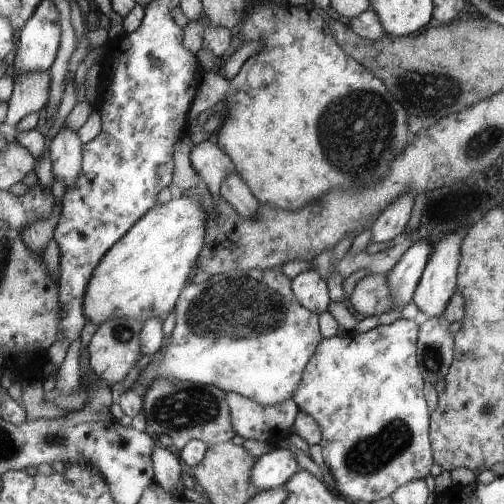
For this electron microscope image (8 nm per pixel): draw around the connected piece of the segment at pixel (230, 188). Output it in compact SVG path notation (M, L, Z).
M237 172L226 175L225 179L221 180L220 196L244 218L252 217L258 210L258 200Z

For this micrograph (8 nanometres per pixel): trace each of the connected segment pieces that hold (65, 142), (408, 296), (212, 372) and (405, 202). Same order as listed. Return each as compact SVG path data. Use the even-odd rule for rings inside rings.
M64 125L53 137L50 144L53 176L62 178L65 188L73 190L81 167L83 142L77 130Z
M426 239L412 243L398 264L387 274L394 309L402 309L412 302L434 245L433 241Z
M232 269L227 273L218 273L212 275L208 280L195 284L190 283L190 286L186 286L182 289L180 294L180 300L177 304L175 326L169 336L169 343L161 347L161 351L158 351L152 357L149 364L144 366L140 370L139 376L136 381L129 387L134 389L142 398L148 393L150 385L153 385L157 378L169 379L173 383L179 383L188 381L191 383L200 383L203 385L214 385L219 389L225 390L227 393L232 391L250 400L256 401L264 406L281 403L282 401L290 400L293 398L293 394L300 388L301 378L303 377L305 366L311 360L313 354L317 350L317 346L322 342L323 336L319 325L319 314L314 314L314 311L308 310L301 305L301 302L297 299L297 295L294 294L292 287L292 280L281 269Z
M410 192L402 194L386 210L383 210L376 220L370 224L372 242L388 242L404 232L410 213L414 206L414 195Z

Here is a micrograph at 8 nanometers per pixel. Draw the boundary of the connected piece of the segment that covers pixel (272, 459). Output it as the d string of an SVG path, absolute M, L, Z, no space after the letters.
M277 446L256 458L257 462L252 470L254 486L261 492L286 484L300 469L294 455L294 449L281 449Z

